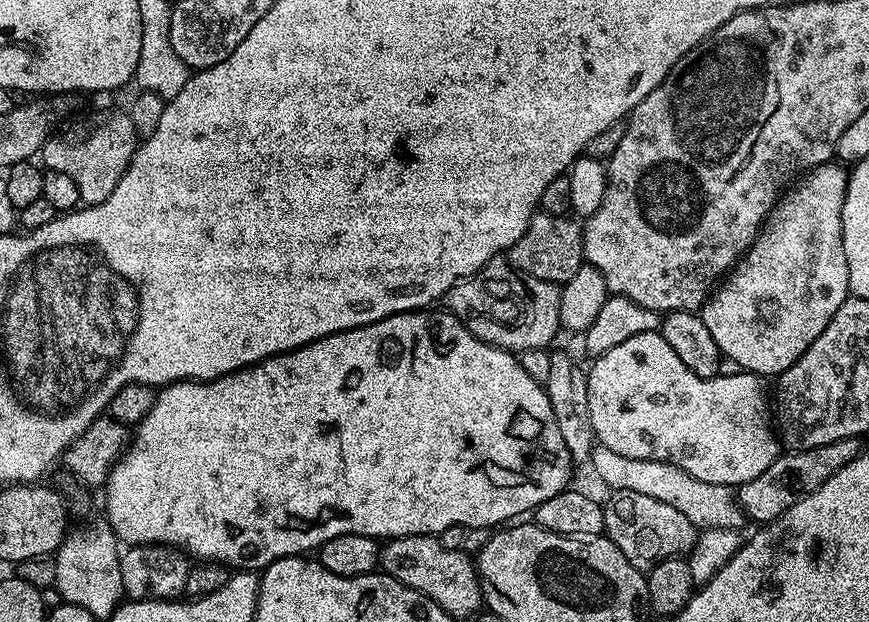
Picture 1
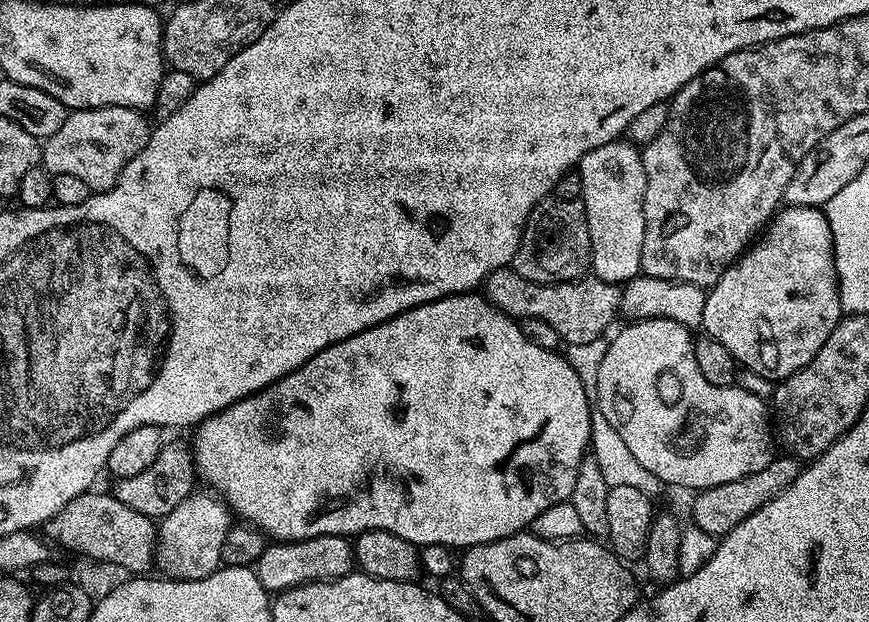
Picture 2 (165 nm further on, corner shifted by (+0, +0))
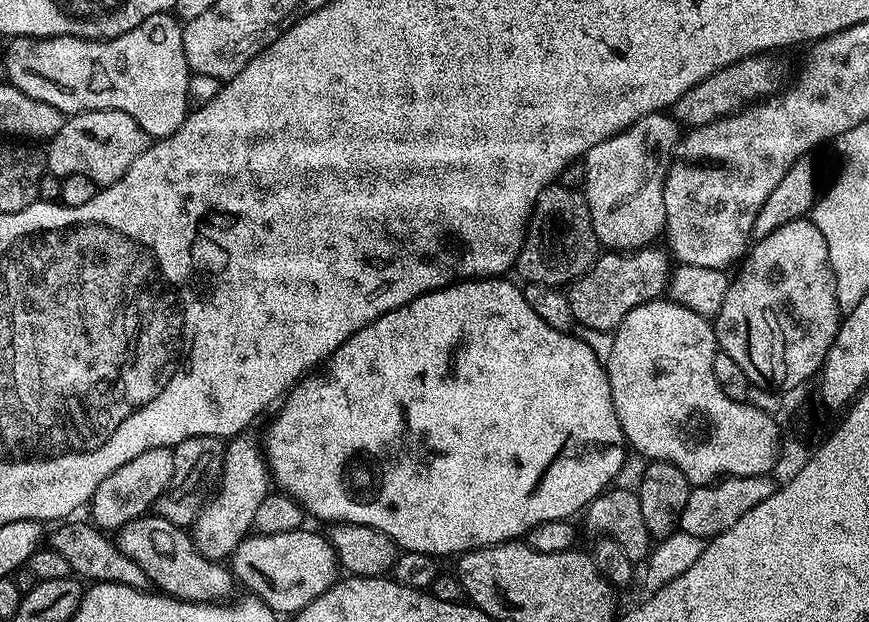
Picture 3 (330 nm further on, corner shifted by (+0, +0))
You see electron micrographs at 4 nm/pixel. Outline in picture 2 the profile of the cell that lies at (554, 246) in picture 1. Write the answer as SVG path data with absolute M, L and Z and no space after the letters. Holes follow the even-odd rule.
M545 198L524 224L520 245L510 265L513 272L535 284L566 284L581 279L592 263L590 230L580 200Z

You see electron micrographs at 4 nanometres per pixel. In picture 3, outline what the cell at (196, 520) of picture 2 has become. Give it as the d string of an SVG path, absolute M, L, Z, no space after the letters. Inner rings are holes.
M245 430L231 437L224 449L224 474L219 492L205 505L195 524L191 525L190 535L196 549L206 558L227 561L232 551L243 542L254 528L254 513L270 491L270 467L262 444Z

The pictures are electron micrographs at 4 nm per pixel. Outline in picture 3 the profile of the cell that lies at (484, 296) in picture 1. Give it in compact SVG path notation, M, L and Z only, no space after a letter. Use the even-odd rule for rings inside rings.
M660 246L638 248L631 254L605 251L597 255L596 263L583 276L572 281L567 289L568 301L581 329L593 328L596 332L611 333L620 325L622 318L630 314L630 310L665 295L670 279L670 256L663 247L656 247Z

